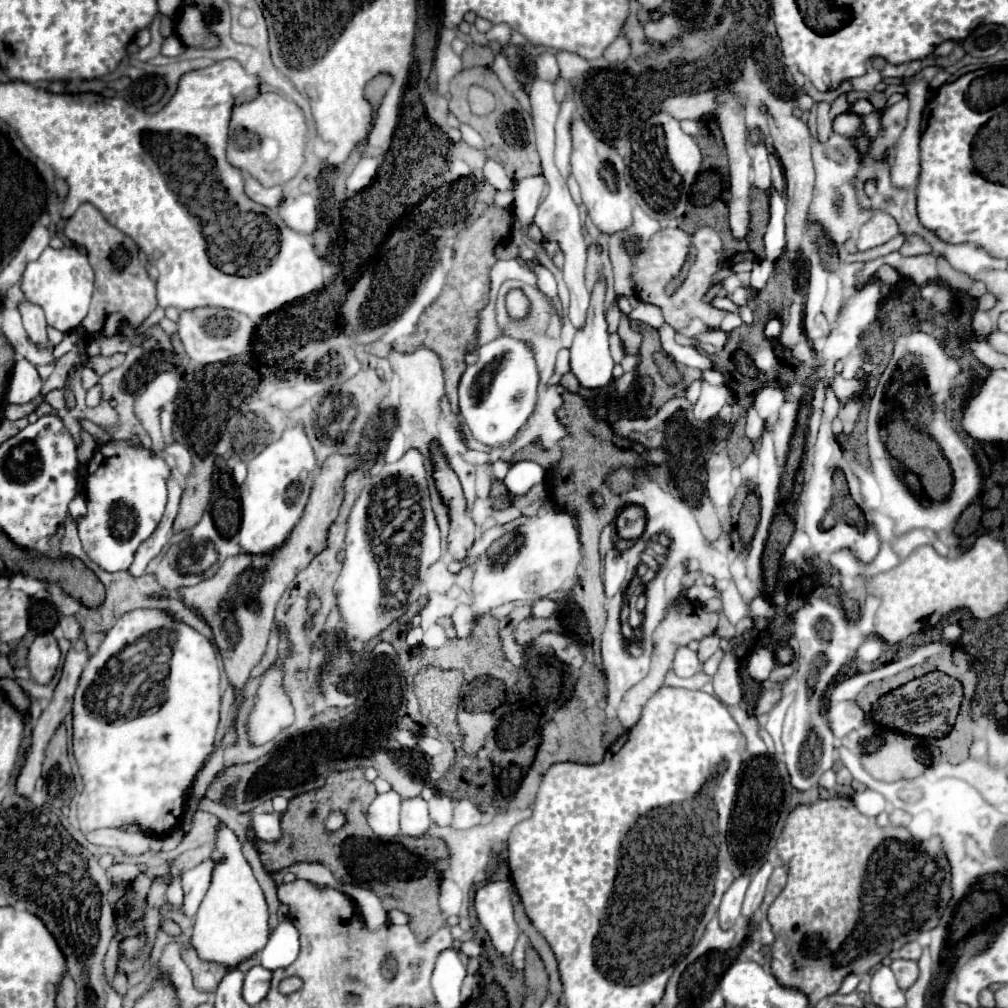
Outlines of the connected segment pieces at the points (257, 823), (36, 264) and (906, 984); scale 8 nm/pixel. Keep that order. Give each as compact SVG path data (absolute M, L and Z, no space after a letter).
M276 812L270 814L254 814L250 820L250 826L256 834L256 838L264 842L276 842L282 838L282 826L280 826L280 816Z
M48 246L38 260L30 262L24 268L20 288L30 304L36 304L44 310L48 326L66 334L78 328L88 314L94 290L94 270L88 262L88 256L76 246L64 246L60 250Z
M900 958L900 960L894 960L890 964L890 968L896 974L896 980L898 980L902 990L910 988L916 982L916 978L918 978L918 964L914 960L902 960Z

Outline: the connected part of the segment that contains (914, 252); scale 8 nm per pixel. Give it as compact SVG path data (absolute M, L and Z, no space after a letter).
M910 238L910 240L904 242L904 246L900 248L900 254L902 254L902 256L918 256L918 254L928 254L928 252L932 252L930 246L928 246L924 240L920 240L920 238Z

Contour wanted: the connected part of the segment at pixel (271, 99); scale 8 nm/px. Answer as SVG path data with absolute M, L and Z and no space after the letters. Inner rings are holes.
M276 92L260 94L258 98L236 104L232 108L228 132L228 162L234 168L248 172L262 186L286 184L304 164L306 120L300 106Z

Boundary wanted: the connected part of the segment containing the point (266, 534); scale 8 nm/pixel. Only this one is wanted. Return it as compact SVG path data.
M302 426L288 428L278 442L266 446L248 464L248 476L240 484L242 524L238 536L244 554L264 556L284 546L292 528L302 518L314 478L316 478L316 456Z

